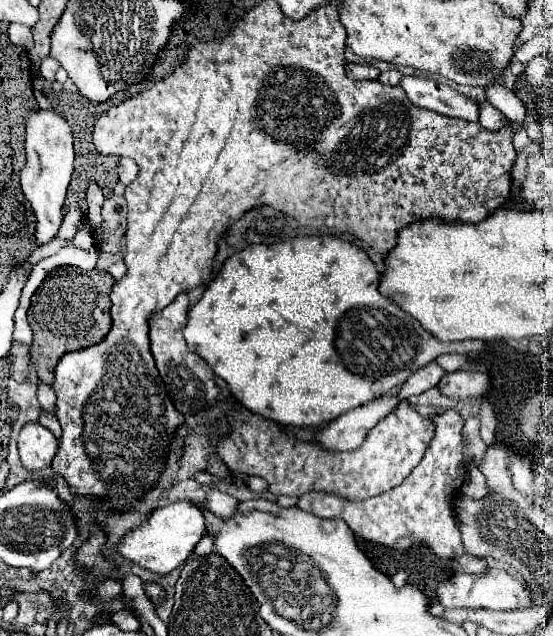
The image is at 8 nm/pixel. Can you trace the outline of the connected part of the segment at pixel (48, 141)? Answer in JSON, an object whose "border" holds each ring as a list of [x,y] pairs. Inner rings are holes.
{"border":[[[34,109],[24,117],[26,125],[26,165],[20,173],[22,193],[30,201],[38,225],[36,225],[36,241],[38,245],[54,239],[60,223],[62,223],[62,207],[66,189],[70,183],[70,175],[74,171],[74,149],[72,149],[72,129],[68,121],[54,109]]]}

